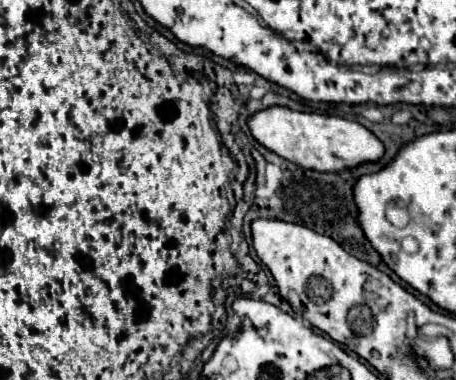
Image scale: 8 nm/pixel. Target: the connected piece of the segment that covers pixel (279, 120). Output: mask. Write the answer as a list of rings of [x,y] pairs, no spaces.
[[[271,106],[251,114],[247,126],[253,138],[267,150],[303,168],[315,168],[319,172],[341,172],[343,168],[355,168],[361,162],[377,162],[383,156],[383,144],[365,126],[339,116]]]

